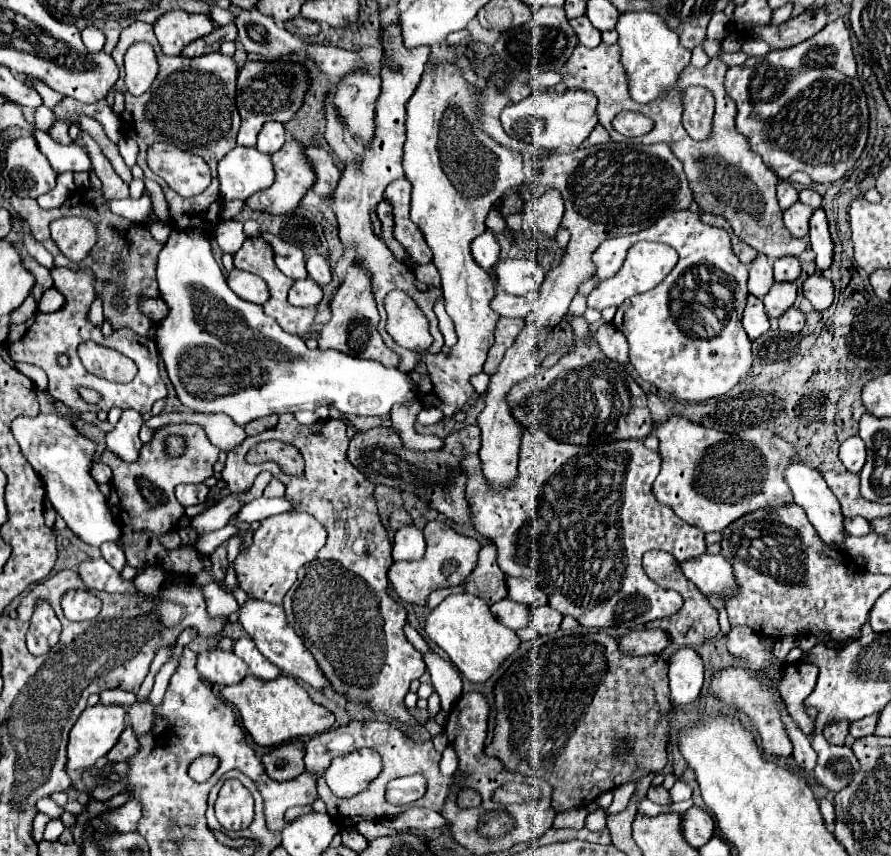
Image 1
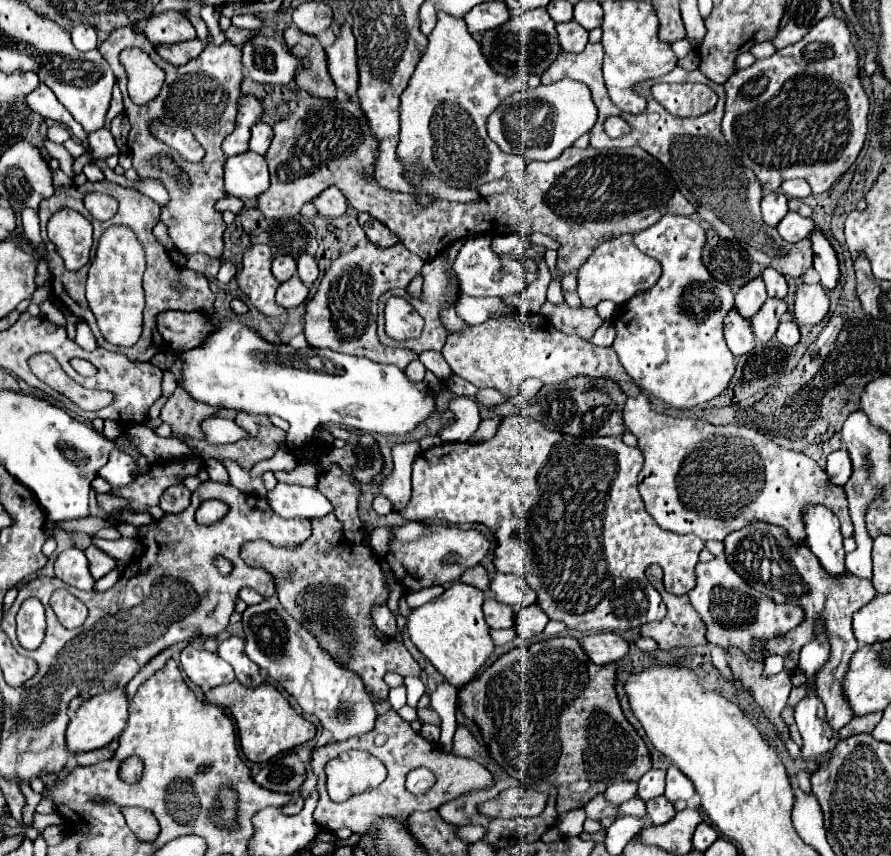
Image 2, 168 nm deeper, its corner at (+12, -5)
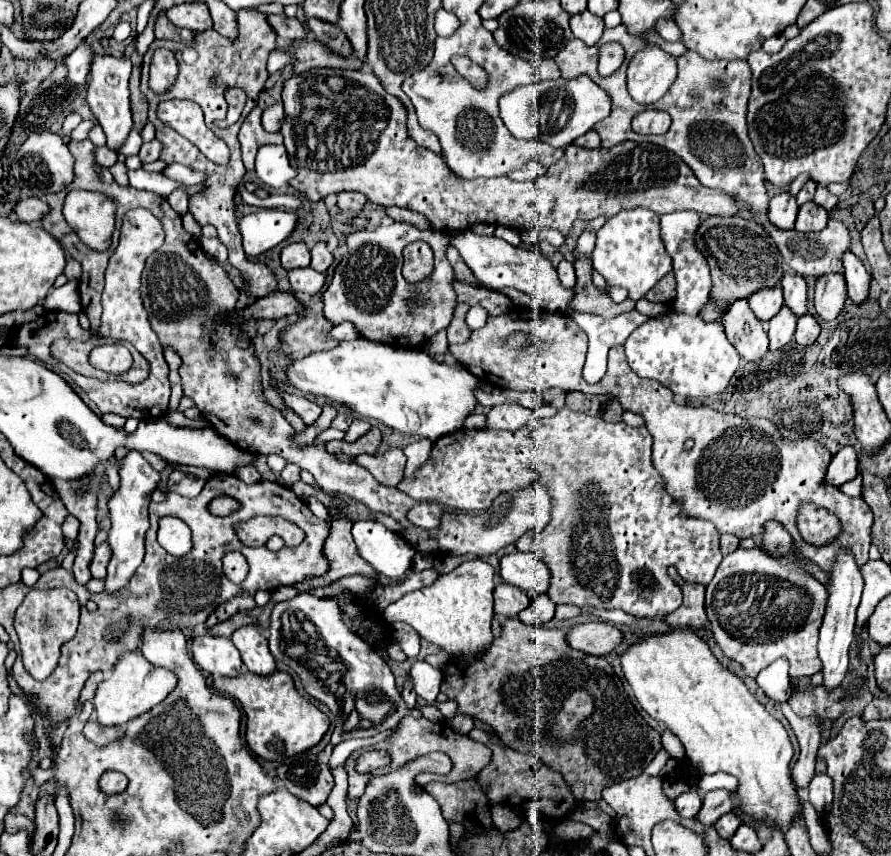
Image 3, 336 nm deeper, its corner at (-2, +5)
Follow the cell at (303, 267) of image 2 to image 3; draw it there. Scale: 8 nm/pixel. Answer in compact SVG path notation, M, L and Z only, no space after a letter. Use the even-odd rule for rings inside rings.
M318 242L318 244L314 244L314 248L310 250L312 252L312 268L314 270L318 270L318 272L326 272L328 268L330 268L330 264L332 264L332 254L328 252L328 248L326 248L326 244L324 242Z

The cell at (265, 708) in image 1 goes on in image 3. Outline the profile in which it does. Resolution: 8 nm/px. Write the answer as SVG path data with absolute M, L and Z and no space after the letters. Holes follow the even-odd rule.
M244 670L236 678L216 678L214 688L242 704L242 710L246 712L246 742L250 750L264 760L282 760L304 752L316 746L328 732L328 716L296 692L294 682L286 672L258 676Z

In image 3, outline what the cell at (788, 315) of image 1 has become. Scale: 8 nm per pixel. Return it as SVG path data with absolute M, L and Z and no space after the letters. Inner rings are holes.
M806 314L806 316L800 316L798 318L798 326L796 326L796 334L794 334L794 340L802 346L810 346L816 342L820 334L820 326L816 322L816 318L812 314Z

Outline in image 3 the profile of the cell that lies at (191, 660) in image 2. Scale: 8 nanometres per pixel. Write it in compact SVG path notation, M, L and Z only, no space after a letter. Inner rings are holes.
M210 634L194 638L192 656L204 672L218 676L238 676L244 666L240 652L234 648L230 638L218 638Z

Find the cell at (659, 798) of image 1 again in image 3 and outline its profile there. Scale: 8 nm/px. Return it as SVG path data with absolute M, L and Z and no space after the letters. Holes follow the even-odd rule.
M690 790L690 792L684 792L680 794L676 800L674 800L674 806L676 806L676 812L682 816L682 818L694 818L702 806L702 798L696 790Z

